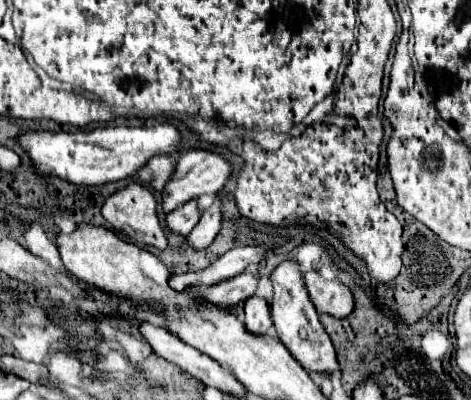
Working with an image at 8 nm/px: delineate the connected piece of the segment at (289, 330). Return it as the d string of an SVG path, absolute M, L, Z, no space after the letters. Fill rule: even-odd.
M284 261L280 263L274 273L270 275L274 285L274 299L272 299L272 317L278 331L278 339L286 345L286 349L296 357L300 365L304 365L308 371L316 375L332 375L334 371L340 371L334 345L324 331L324 327L318 321L316 309L312 309L312 303L308 301L308 293L304 291L304 283L300 281L300 271L296 261Z

